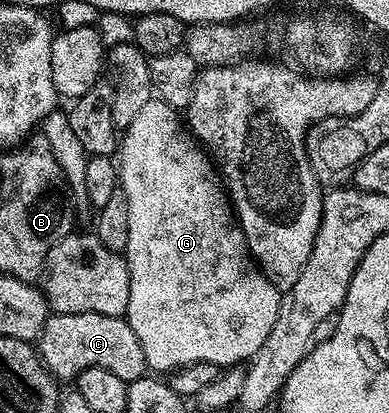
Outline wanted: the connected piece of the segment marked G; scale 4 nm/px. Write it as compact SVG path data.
M152 99L146 103L136 119L121 134L120 191L128 199L128 247L124 256L130 272L130 290L125 318L132 327L132 331L136 331L136 339L140 339L140 347L144 347L144 359L147 366L158 375L166 375L171 371L183 369L185 365L196 363L212 363L219 367L241 366L249 362L250 358L256 355L256 351L260 351L260 347L264 347L264 339L268 339L272 327L276 327L276 315L280 311L283 294L279 293L278 288L266 278L261 268L256 267L254 258L250 256L246 233L238 223L227 190L219 184L219 181L215 162L211 160L207 150L199 144L194 134L184 124L179 110L173 109L160 99Z

